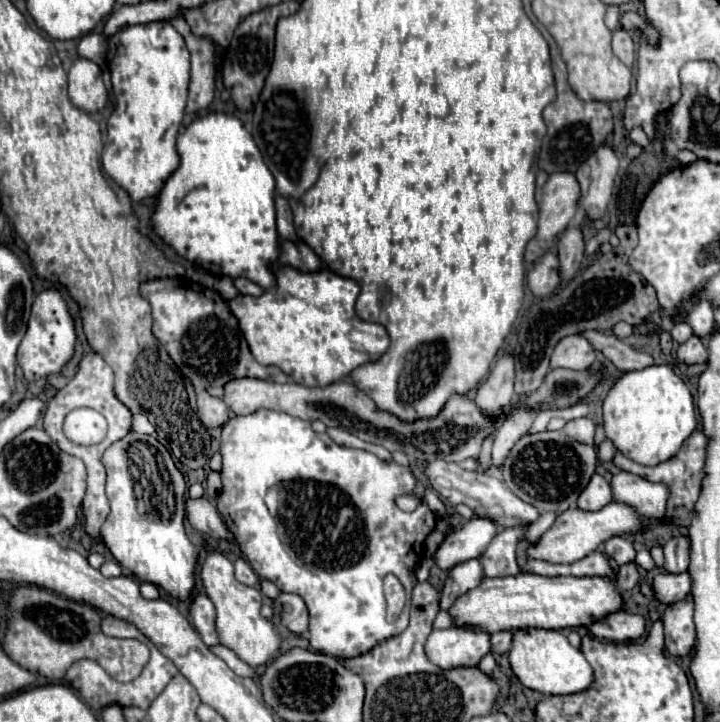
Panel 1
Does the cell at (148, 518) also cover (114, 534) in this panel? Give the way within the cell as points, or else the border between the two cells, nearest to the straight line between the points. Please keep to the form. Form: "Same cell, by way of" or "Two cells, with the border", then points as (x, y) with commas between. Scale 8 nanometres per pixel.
Same cell, by way of (131, 525)

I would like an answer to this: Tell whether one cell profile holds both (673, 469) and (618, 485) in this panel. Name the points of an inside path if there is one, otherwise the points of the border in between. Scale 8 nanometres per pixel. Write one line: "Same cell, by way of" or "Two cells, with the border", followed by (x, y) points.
Two cells, with the border (621, 470), (639, 475), (639, 477), (643, 477), (647, 481), (664, 483), (669, 486), (670, 497), (666, 508), (667, 521)

